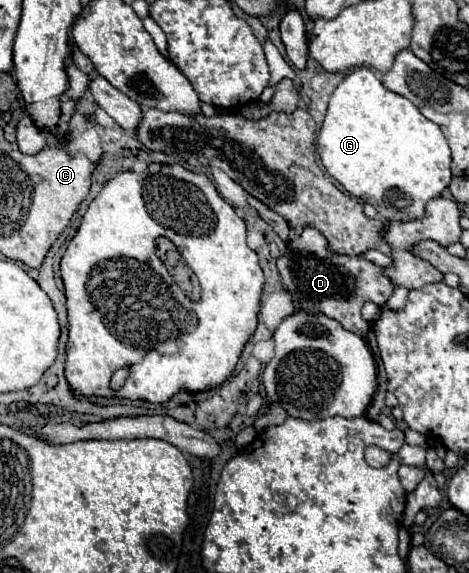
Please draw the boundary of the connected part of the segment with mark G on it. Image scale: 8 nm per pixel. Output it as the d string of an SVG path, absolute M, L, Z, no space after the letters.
M358 68L350 72L332 92L324 124L318 134L316 150L326 172L338 180L352 196L362 198L374 206L386 220L408 222L422 218L426 202L440 196L452 178L450 148L442 130L432 120L424 118L408 98L384 88L384 84L374 76L370 68Z

